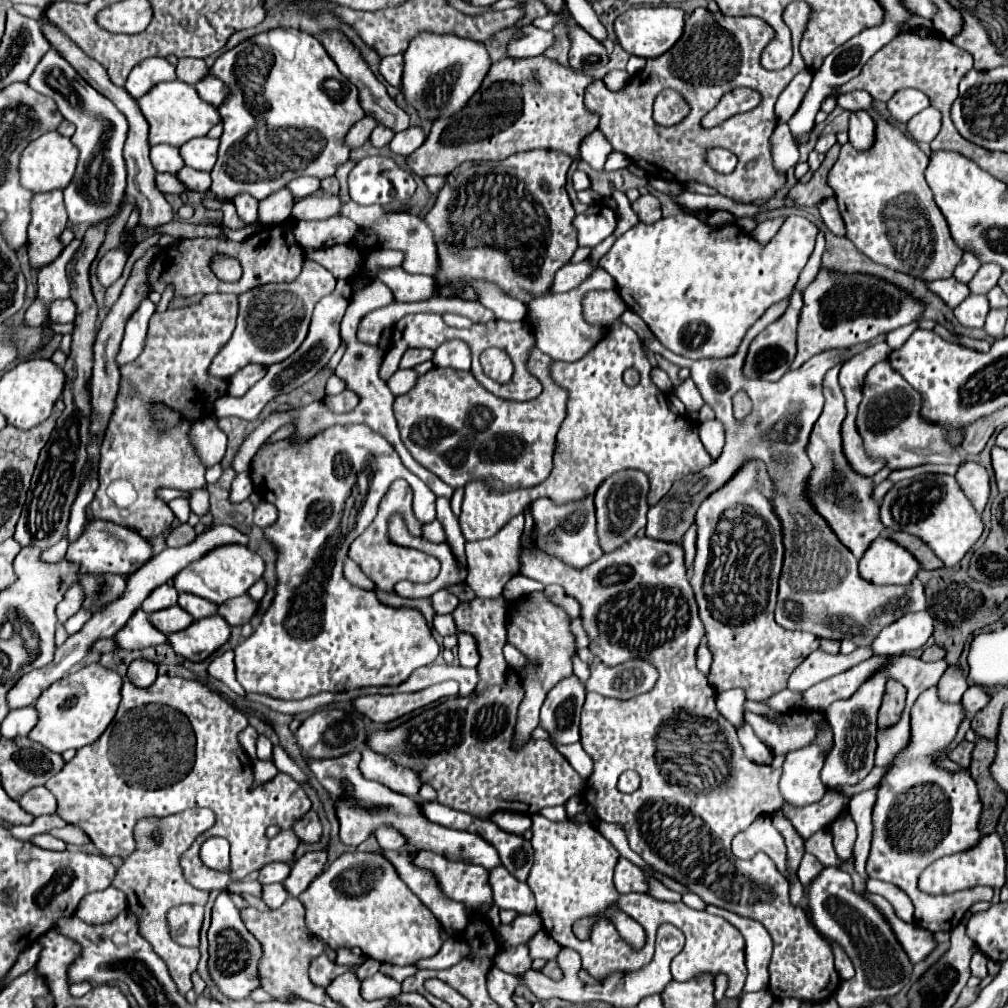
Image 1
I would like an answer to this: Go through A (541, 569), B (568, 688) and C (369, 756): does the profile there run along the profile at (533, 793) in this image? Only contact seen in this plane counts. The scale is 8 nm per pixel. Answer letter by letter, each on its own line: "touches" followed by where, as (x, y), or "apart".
A: touches (584, 788)
B: touches (551, 743)
C: touches (395, 763)

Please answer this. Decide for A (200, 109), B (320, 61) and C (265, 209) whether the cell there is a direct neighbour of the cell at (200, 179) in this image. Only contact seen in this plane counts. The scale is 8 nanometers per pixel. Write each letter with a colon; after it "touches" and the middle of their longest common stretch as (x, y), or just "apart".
A: apart
B: touches (210, 181)
C: apart

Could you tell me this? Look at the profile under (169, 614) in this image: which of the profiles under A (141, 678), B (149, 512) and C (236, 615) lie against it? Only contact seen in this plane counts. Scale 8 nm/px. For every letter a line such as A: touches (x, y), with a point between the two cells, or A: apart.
A: apart
B: apart
C: apart

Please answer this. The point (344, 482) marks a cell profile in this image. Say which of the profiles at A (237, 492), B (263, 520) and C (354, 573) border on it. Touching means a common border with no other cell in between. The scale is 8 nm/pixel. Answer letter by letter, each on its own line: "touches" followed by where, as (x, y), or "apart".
A: touches (251, 480)
B: touches (275, 508)
C: touches (351, 582)

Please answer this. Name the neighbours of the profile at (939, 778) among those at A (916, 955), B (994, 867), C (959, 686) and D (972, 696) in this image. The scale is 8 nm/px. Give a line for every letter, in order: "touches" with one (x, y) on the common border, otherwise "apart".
A: touches (923, 927)
B: touches (955, 891)
C: touches (944, 700)
D: touches (963, 708)

